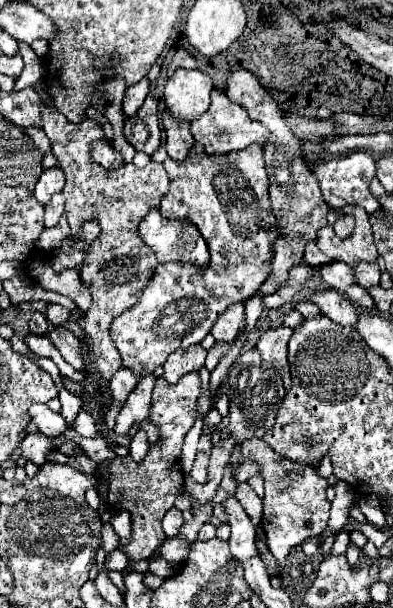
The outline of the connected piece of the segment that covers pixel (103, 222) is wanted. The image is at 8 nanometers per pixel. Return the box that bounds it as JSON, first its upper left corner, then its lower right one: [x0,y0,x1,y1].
[42,100,170,380]

